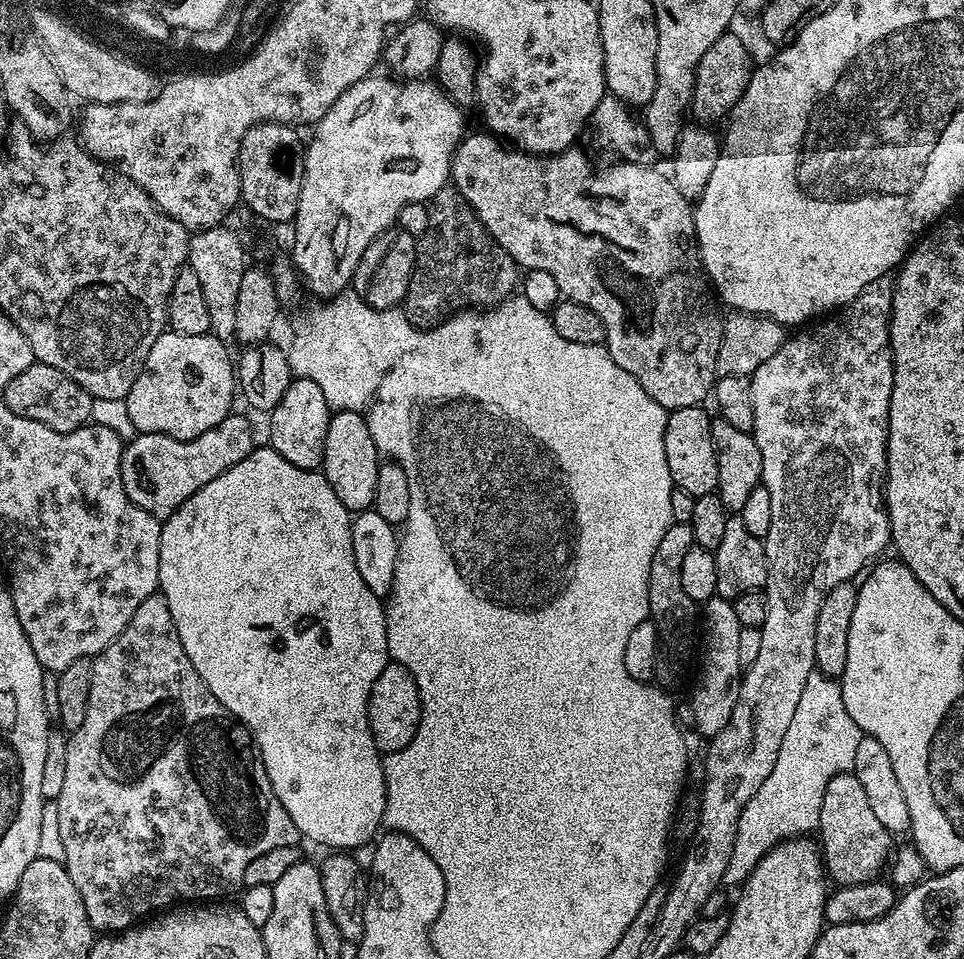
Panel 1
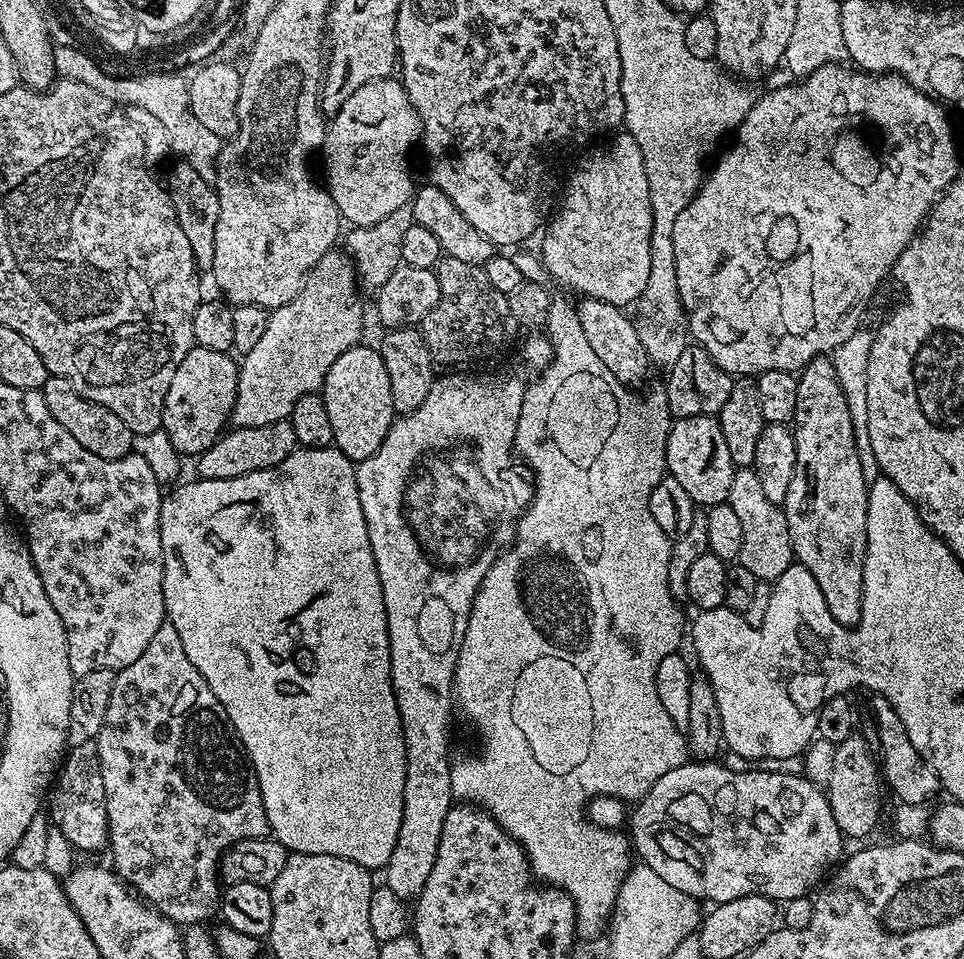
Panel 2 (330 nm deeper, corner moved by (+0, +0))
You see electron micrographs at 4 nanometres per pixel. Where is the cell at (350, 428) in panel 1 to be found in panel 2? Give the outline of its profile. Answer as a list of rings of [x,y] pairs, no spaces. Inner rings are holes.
[[[361,342],[338,357],[338,362],[330,366],[322,389],[326,414],[330,414],[330,426],[334,429],[332,444],[353,462],[370,458],[382,446],[394,419],[386,366],[379,351],[375,347],[367,348],[366,344]]]

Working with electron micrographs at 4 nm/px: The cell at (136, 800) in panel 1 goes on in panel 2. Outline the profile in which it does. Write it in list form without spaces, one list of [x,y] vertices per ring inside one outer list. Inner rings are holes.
[[[165,622],[158,626],[154,638],[150,638],[146,650],[141,656],[130,662],[130,666],[121,668],[116,673],[114,690],[110,694],[110,707],[106,709],[106,722],[102,730],[94,737],[100,769],[102,770],[102,786],[106,790],[106,814],[108,815],[108,848],[112,852],[112,864],[117,876],[140,897],[141,900],[157,908],[162,915],[177,926],[190,924],[204,924],[218,912],[218,905],[222,895],[222,881],[220,878],[220,858],[225,850],[234,846],[240,840],[259,840],[269,835],[266,806],[262,806],[262,790],[258,786],[256,772],[244,753],[242,742],[226,714],[222,710],[222,702],[214,698],[214,690],[206,686],[206,678],[198,674],[198,666],[190,662],[186,649],[182,647],[182,637],[174,626]]]

